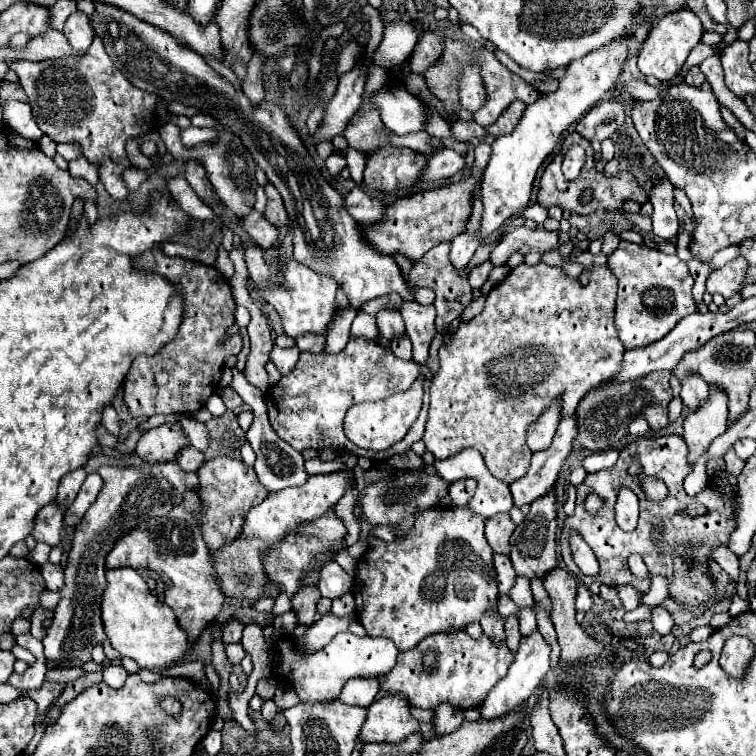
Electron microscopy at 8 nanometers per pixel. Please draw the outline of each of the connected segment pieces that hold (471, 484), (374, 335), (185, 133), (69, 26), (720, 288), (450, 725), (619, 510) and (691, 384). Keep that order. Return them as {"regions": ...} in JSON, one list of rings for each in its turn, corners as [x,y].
{"regions":[[[[459,479],[459,481],[453,481],[451,487],[449,487],[449,495],[451,495],[451,503],[453,505],[459,505],[459,507],[465,507],[467,501],[473,497],[475,493],[475,487],[477,487],[477,481],[475,479]]],[[[362,311],[358,312],[351,325],[350,335],[352,337],[365,337],[374,341],[378,340],[379,330],[375,317]]],[[[189,127],[181,131],[181,141],[185,147],[195,147],[197,143],[209,143],[209,139],[213,139],[213,135],[217,135],[219,129],[213,127]]],[[[75,11],[73,15],[69,15],[69,19],[65,21],[63,33],[77,51],[87,51],[93,41],[93,35],[95,35],[93,27],[89,23],[89,17],[81,11]]],[[[735,257],[727,265],[711,271],[709,277],[707,277],[707,291],[711,295],[721,293],[725,299],[733,297],[739,291],[739,287],[741,287],[741,281],[745,277],[747,267],[749,267],[749,263],[745,259]]],[[[441,703],[437,709],[435,709],[435,731],[437,735],[445,735],[445,733],[451,733],[455,731],[461,723],[463,723],[463,711],[457,709],[457,707],[451,707],[449,703]]],[[[621,488],[615,504],[615,519],[623,531],[633,531],[639,517],[637,495],[628,488]]],[[[687,375],[681,381],[681,401],[689,409],[697,409],[701,403],[705,403],[705,397],[709,397],[709,385],[699,375]]]]}

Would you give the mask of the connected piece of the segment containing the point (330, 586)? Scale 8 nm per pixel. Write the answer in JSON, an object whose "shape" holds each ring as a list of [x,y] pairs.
{"shape":[[[329,561],[323,565],[321,581],[319,581],[319,589],[323,597],[335,599],[351,592],[352,588],[353,578],[347,571],[343,571],[343,567],[337,561]]]}

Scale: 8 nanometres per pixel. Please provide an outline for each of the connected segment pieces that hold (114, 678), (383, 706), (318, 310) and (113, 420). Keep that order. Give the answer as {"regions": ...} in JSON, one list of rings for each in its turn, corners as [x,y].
{"regions":[[[[109,665],[105,671],[103,671],[103,681],[109,685],[109,687],[121,687],[127,679],[127,671],[121,667],[121,665]]],[[[385,695],[385,697],[381,697],[369,705],[367,721],[365,721],[359,737],[365,743],[397,743],[397,741],[401,741],[407,735],[417,733],[417,731],[419,731],[419,721],[411,715],[409,701],[401,695]]],[[[295,259],[287,263],[285,281],[277,289],[259,289],[263,299],[267,299],[283,319],[283,329],[287,335],[297,337],[303,333],[325,333],[327,325],[335,315],[335,291],[337,285],[331,277],[321,277],[313,269],[297,263]]],[[[109,405],[109,407],[105,407],[103,409],[103,421],[101,421],[101,425],[111,433],[111,435],[115,435],[115,437],[119,437],[119,417],[117,417],[117,413],[115,413],[115,409]]]]}

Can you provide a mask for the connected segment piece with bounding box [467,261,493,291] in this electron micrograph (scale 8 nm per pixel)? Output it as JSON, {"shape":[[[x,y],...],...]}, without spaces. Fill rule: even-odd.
{"shape":[[[485,261],[485,263],[477,265],[475,269],[471,269],[471,273],[467,275],[467,279],[469,279],[473,291],[475,291],[475,289],[481,289],[481,285],[487,281],[487,275],[491,273],[491,269],[493,269],[491,261]]]}

